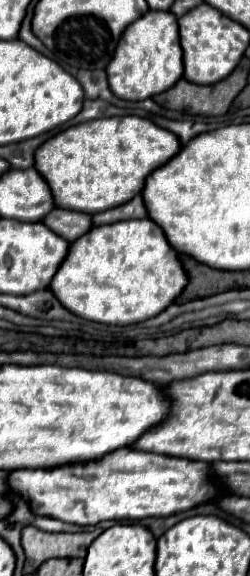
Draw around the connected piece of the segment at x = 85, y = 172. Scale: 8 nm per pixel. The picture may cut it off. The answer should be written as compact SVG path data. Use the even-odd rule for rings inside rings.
M113 116L75 124L35 150L35 170L47 182L55 206L87 214L103 212L141 194L145 178L181 150L175 134L139 116Z

